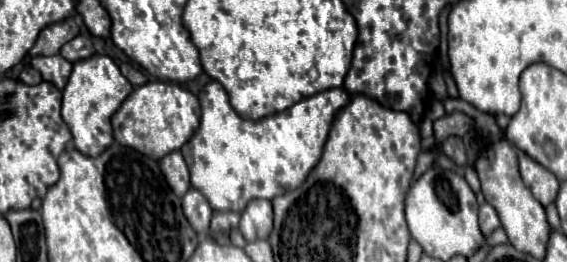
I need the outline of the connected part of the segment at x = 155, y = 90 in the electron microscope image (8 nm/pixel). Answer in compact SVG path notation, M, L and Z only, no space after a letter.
M149 81L131 91L123 105L113 113L111 127L113 139L119 145L127 145L151 159L161 159L167 153L181 149L199 127L199 101L191 91L175 83Z

